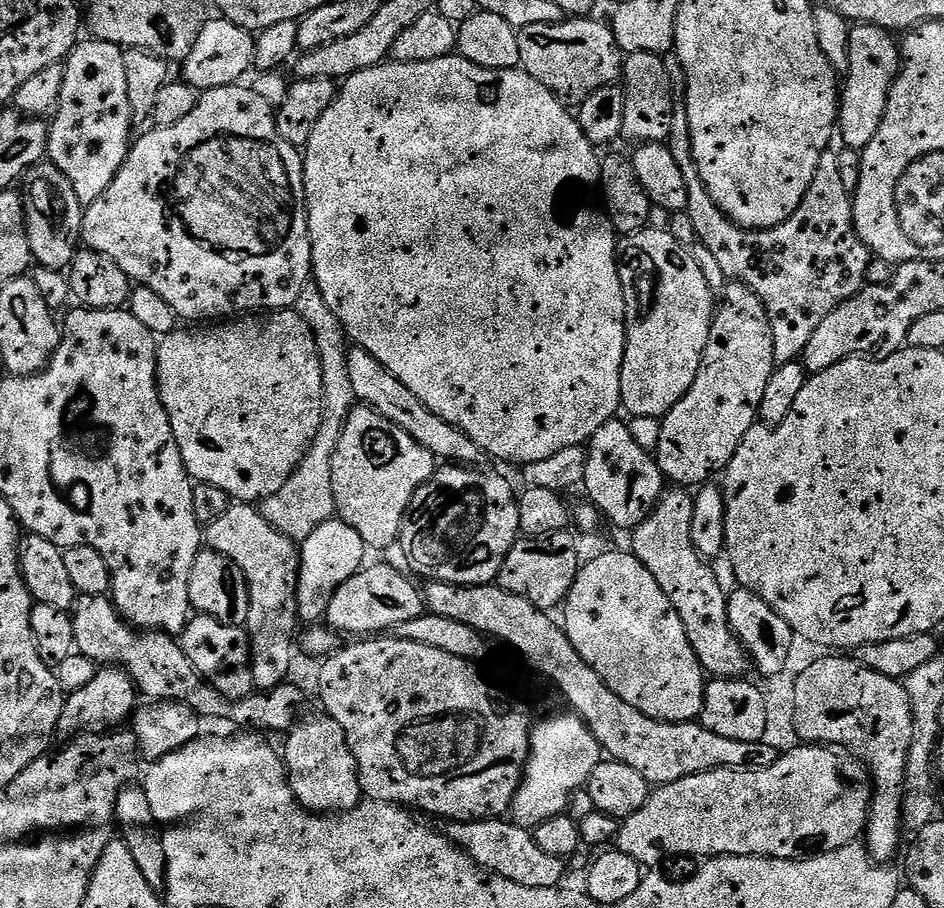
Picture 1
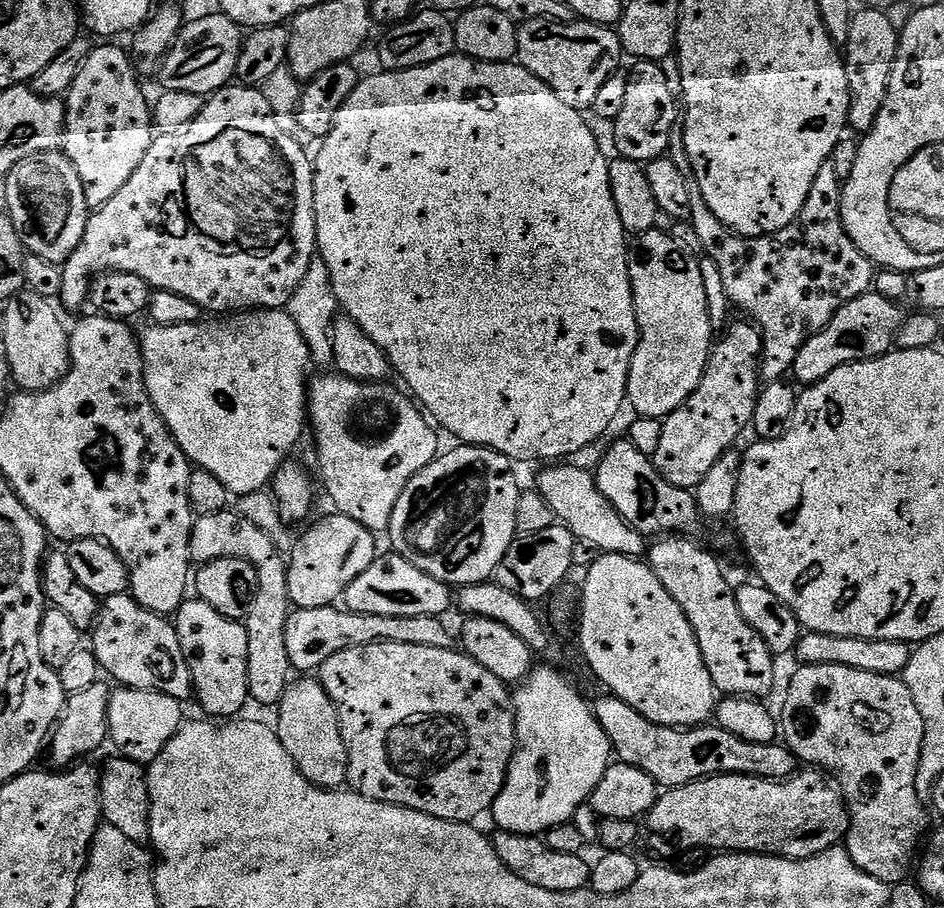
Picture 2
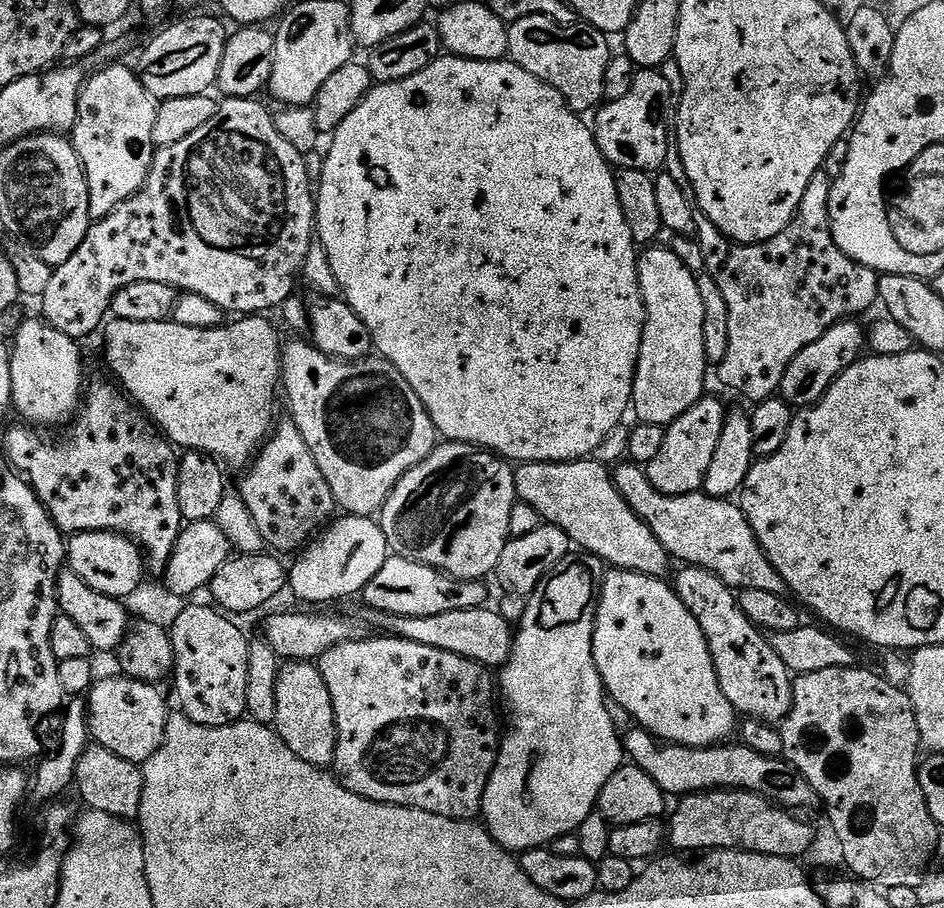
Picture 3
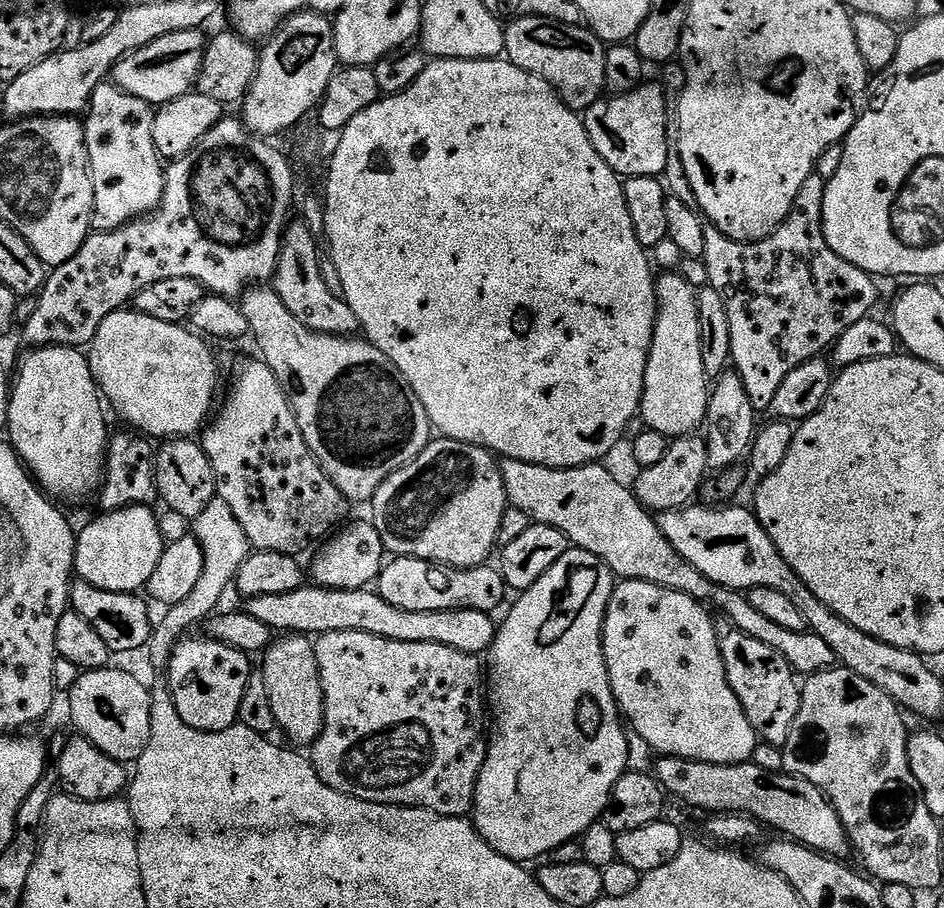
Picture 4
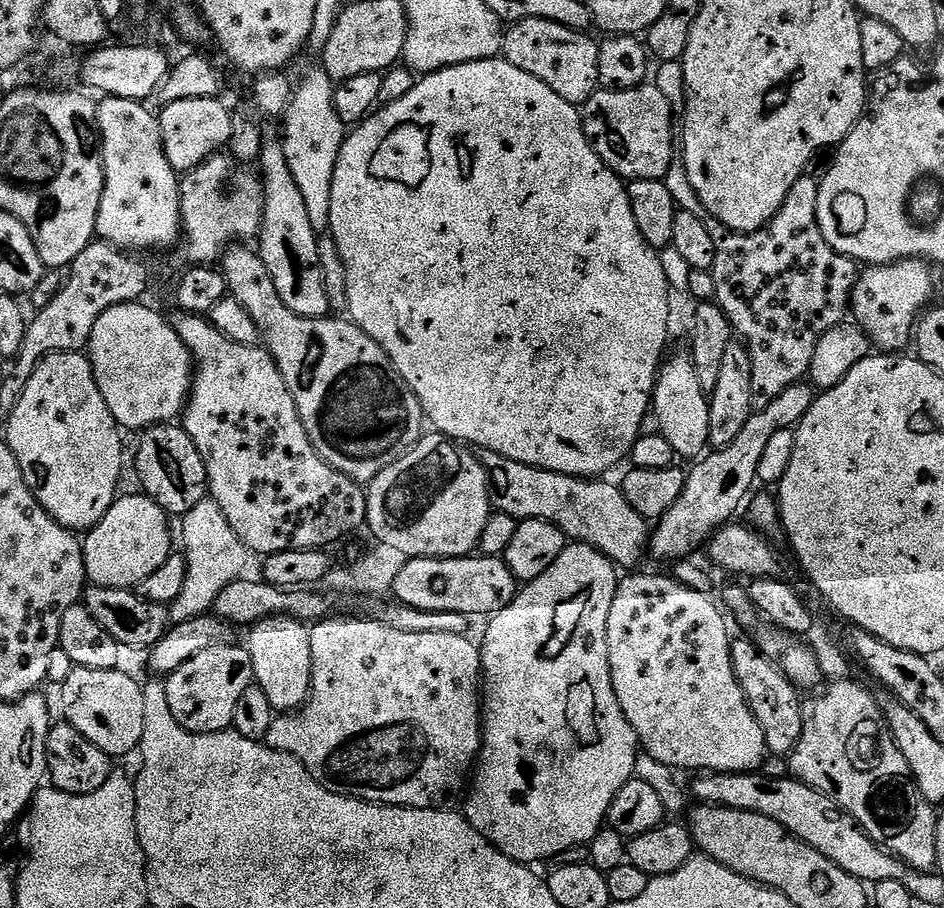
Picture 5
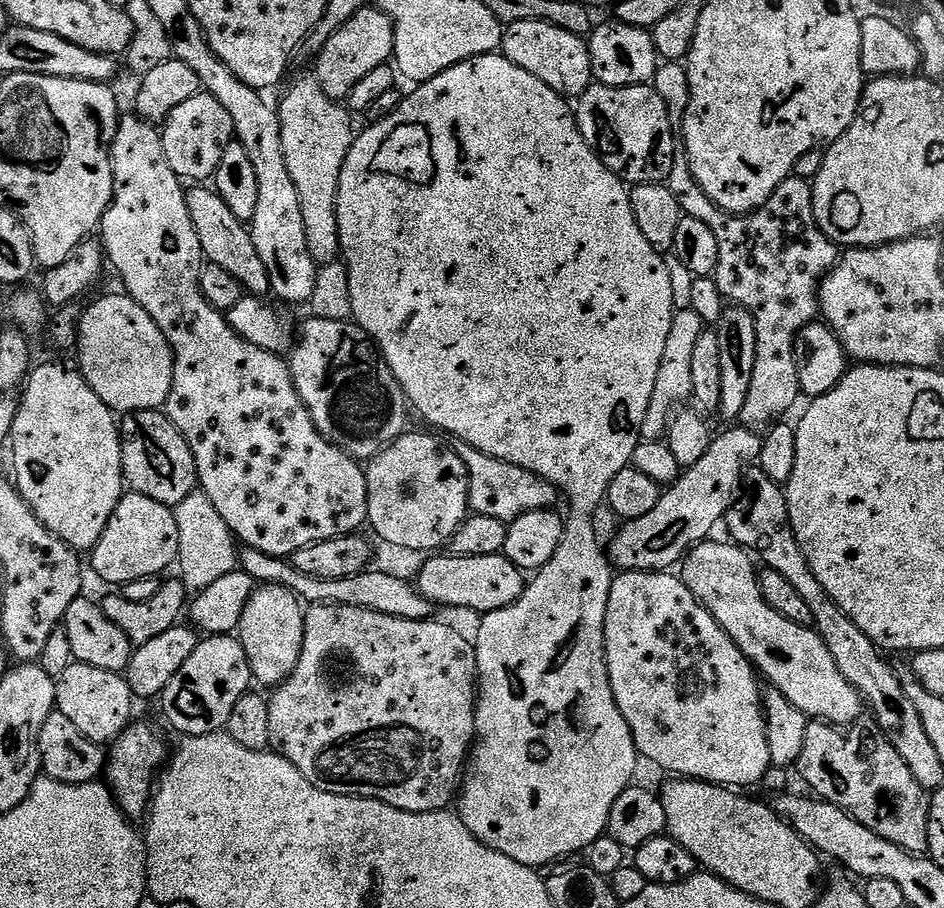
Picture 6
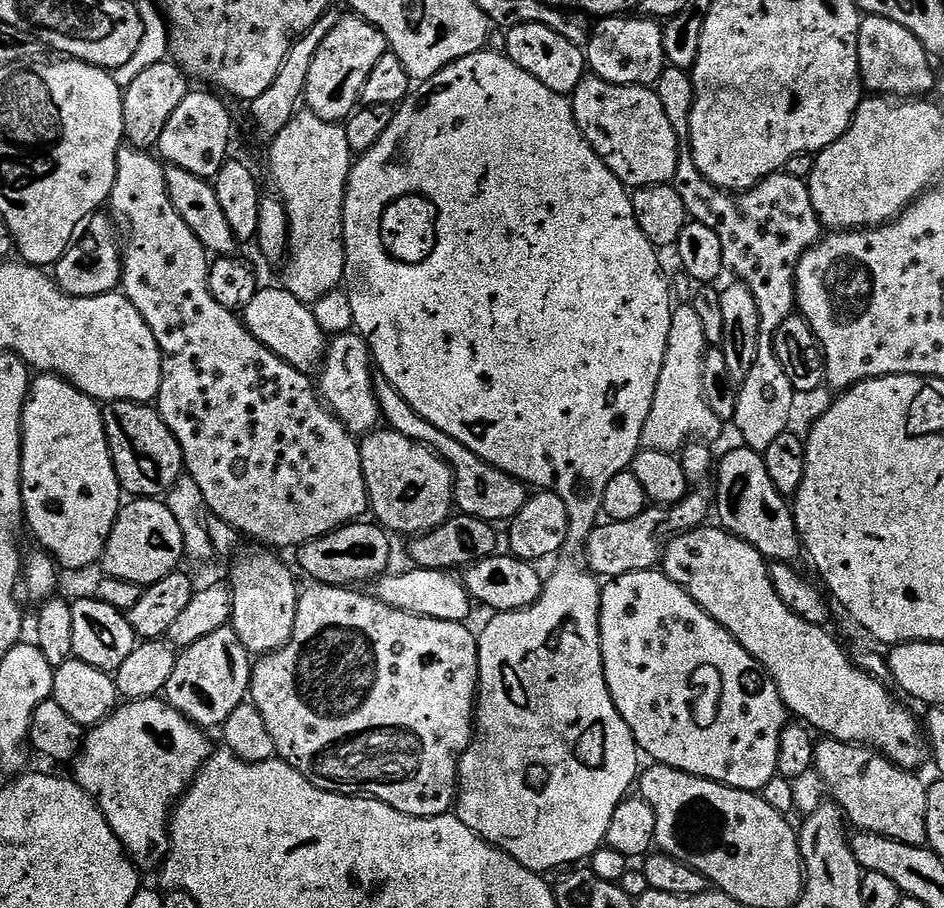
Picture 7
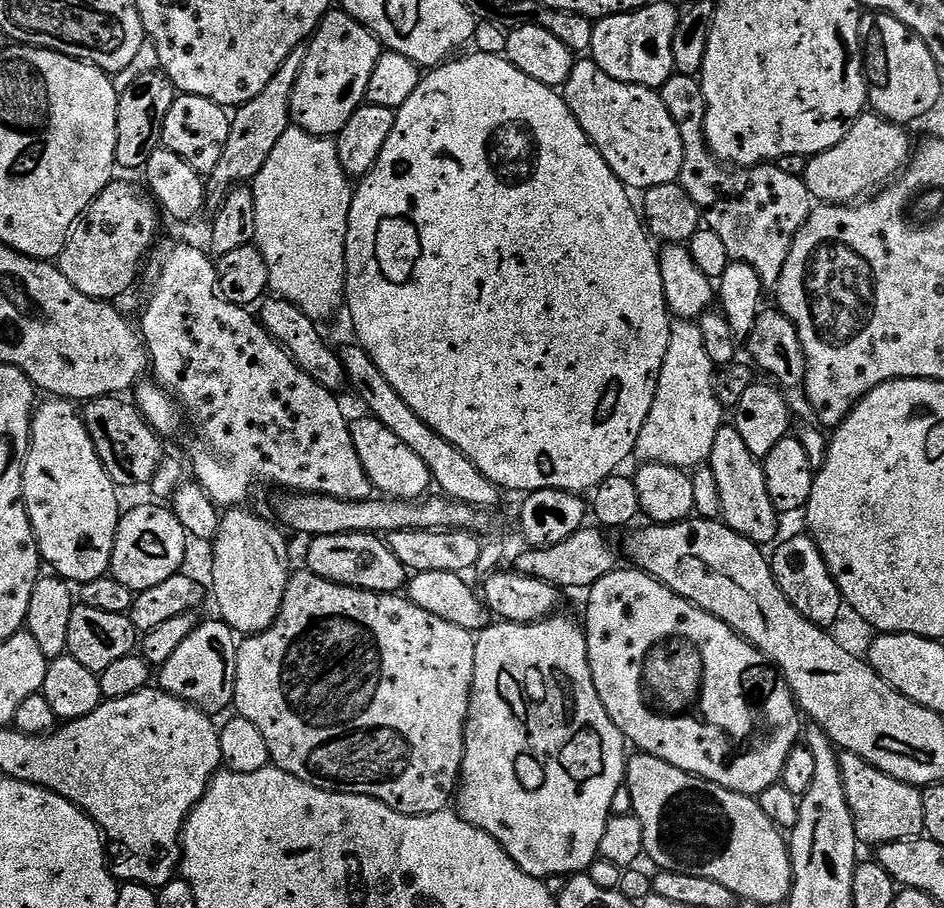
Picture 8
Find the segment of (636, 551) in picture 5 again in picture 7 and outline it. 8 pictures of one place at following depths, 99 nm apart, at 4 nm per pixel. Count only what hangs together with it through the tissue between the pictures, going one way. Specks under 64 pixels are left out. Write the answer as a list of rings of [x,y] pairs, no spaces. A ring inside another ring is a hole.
[[[373,375],[372,389],[376,391],[383,423],[391,431],[402,434],[402,438],[410,438],[410,442],[424,444],[434,454],[438,454],[438,458],[442,458],[442,462],[446,462],[446,466],[450,466],[454,504],[463,515],[482,518],[489,522],[497,522],[496,520],[511,522],[518,514],[518,510],[522,510],[522,506],[530,495],[529,485],[490,466],[490,462],[478,458],[478,454],[474,454],[474,450],[466,450],[466,446],[462,446],[462,442],[457,442],[456,439],[450,438],[450,434],[438,430],[438,426],[426,422],[426,418],[422,418],[422,414],[418,414],[418,410],[414,410],[414,406],[410,406],[410,402],[406,402],[406,398],[402,398],[402,394],[398,394],[398,390],[394,390],[394,386],[390,386],[390,382],[385,376]]]

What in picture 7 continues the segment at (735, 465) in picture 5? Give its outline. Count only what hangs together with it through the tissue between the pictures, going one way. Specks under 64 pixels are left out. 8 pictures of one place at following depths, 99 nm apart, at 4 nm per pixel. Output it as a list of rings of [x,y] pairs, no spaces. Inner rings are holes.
[[[693,491],[682,502],[667,506],[649,506],[638,518],[630,518],[626,522],[608,520],[597,523],[596,529],[590,534],[586,545],[586,563],[589,572],[597,578],[611,578],[630,574],[631,572],[647,572],[661,563],[664,547],[683,532],[701,527],[709,512],[710,500]]]

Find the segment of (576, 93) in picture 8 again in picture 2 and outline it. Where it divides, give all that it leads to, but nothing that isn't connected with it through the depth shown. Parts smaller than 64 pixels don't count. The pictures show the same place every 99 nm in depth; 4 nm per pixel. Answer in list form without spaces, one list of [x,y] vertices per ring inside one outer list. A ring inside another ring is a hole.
[[[638,60],[631,66],[632,72],[627,73],[626,106],[622,106],[622,114],[618,114],[611,125],[612,140],[616,143],[615,155],[625,160],[641,162],[658,160],[667,153],[670,134],[674,131],[672,116],[664,108],[672,108],[675,104],[677,107],[678,96],[674,91],[673,81],[662,74],[659,63]]]

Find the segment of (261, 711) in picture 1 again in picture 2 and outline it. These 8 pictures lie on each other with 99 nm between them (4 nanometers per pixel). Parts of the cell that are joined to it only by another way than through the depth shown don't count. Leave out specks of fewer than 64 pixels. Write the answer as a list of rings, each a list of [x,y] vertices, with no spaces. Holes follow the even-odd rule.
[[[119,592],[117,596],[109,596],[101,603],[100,617],[96,619],[96,626],[90,633],[90,639],[92,639],[90,651],[98,658],[103,675],[113,676],[119,687],[166,694],[181,702],[193,699],[190,666],[182,654],[175,623],[169,617],[146,610],[128,592]]]

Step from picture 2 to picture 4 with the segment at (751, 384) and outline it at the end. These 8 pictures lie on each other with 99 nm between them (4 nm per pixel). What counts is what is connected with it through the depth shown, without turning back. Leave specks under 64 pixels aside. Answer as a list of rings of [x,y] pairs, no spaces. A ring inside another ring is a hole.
[[[703,435],[678,436],[669,443],[666,455],[655,466],[641,468],[635,474],[634,495],[643,508],[653,514],[686,508],[697,499],[704,475],[709,475],[706,439]]]

